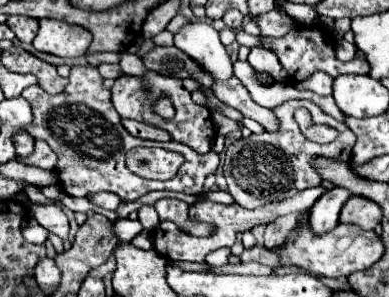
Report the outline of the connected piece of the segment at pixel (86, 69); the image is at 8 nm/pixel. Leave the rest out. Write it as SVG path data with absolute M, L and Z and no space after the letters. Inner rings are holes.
M91 65L71 67L69 87L61 95L47 95L38 85L27 87L21 95L29 101L33 110L33 121L31 125L25 127L25 131L33 139L43 139L55 151L57 155L55 171L57 171L59 183L63 191L71 197L87 197L89 193L111 191L119 195L123 203L127 203L127 201L137 201L139 197L155 189L171 189L171 191L197 195L203 187L205 177L215 173L219 165L219 155L215 151L209 151L207 155L195 155L191 147L185 147L183 143L177 143L177 141L159 143L159 141L143 141L139 137L129 135L129 131L123 127L121 117L117 115L111 103L111 91L103 86L103 77L99 75L97 67L91 67ZM139 145L179 151L185 157L185 161L177 177L169 181L151 181L151 179L141 179L133 175L125 167L125 155Z

